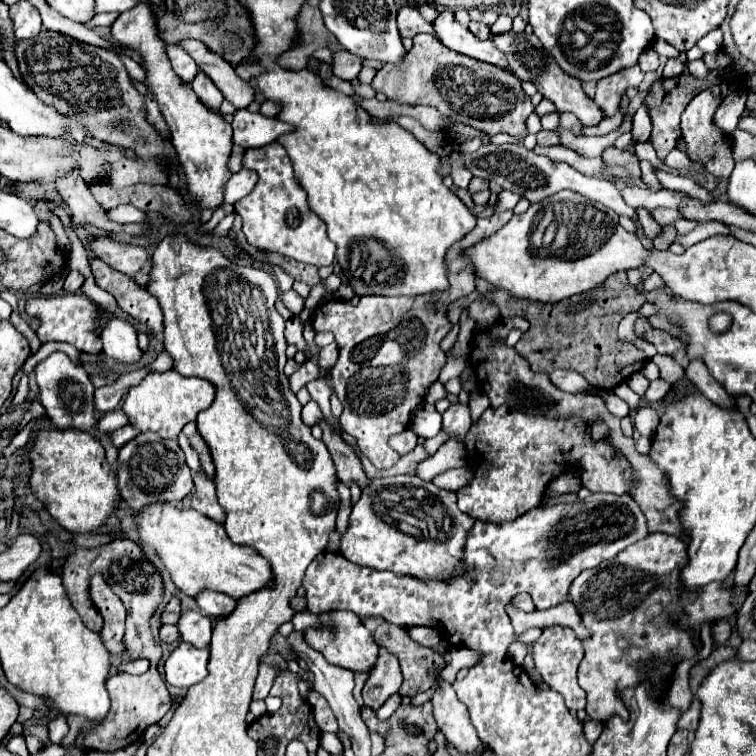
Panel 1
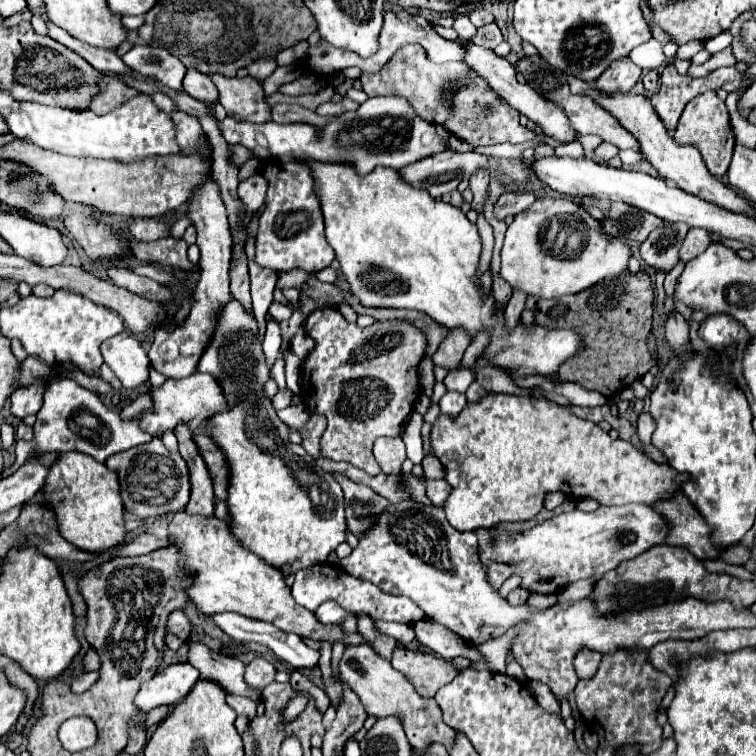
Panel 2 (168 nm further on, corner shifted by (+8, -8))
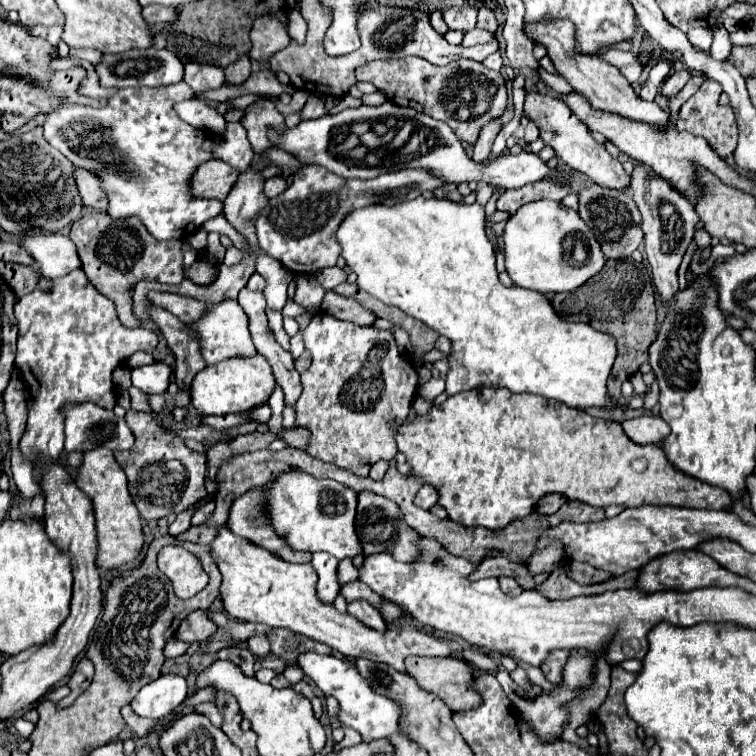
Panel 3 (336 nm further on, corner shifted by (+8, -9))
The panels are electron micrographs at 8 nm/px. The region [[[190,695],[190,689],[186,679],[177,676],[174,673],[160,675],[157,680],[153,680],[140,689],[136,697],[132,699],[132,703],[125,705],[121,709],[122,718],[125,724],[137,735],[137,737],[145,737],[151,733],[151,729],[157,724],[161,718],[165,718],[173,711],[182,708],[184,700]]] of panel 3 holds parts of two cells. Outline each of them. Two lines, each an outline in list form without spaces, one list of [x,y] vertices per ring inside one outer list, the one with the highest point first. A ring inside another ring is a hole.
[[[168,673],[143,686],[130,705],[137,716],[159,721],[182,708],[188,695],[190,689],[186,679]]]
[[[125,705],[121,709],[122,718],[125,724],[137,735],[137,737],[145,737],[151,733],[151,729],[157,724],[155,720],[137,716],[131,705]]]

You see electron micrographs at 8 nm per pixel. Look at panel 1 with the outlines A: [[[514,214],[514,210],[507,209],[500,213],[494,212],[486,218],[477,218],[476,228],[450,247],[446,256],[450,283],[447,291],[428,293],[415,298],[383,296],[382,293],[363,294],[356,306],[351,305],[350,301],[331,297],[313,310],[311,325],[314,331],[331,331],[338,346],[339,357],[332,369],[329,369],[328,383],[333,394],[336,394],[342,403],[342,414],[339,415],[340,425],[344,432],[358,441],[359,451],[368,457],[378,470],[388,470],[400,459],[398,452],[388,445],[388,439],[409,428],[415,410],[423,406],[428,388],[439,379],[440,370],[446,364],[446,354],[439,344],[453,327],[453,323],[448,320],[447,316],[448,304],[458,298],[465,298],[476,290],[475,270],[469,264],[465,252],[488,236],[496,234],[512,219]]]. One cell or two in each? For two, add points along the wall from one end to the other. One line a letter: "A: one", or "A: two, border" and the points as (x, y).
A: one

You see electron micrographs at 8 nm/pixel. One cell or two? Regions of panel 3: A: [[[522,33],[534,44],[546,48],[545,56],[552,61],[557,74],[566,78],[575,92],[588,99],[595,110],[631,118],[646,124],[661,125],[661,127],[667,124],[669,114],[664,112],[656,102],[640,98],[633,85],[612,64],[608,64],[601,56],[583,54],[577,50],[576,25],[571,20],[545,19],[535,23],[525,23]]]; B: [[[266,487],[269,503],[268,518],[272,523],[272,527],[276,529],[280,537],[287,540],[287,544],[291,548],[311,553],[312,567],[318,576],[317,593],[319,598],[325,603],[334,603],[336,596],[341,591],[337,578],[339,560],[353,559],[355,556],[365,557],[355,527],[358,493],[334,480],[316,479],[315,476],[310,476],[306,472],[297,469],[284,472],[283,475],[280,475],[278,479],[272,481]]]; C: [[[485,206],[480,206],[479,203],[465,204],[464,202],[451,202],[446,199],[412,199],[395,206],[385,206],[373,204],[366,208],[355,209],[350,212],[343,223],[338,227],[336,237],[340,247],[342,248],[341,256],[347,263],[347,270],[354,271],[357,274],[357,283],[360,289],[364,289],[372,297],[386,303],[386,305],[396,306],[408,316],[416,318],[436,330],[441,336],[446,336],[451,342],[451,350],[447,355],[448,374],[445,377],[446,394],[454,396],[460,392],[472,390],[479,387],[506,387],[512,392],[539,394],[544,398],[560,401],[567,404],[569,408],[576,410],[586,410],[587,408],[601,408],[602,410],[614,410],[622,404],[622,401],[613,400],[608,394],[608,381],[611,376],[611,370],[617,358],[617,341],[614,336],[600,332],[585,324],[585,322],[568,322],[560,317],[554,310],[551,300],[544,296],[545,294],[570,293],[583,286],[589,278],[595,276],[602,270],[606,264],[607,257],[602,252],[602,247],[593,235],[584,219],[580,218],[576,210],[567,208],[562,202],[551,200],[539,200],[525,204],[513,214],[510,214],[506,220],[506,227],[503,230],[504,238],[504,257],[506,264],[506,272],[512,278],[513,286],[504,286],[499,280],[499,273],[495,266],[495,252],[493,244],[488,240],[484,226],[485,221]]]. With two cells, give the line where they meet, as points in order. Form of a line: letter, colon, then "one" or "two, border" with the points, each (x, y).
A: one
B: two, border (311, 553), (314, 551), (324, 551), (330, 553), (338, 561)
C: two, border (515, 285), (533, 289), (544, 294)

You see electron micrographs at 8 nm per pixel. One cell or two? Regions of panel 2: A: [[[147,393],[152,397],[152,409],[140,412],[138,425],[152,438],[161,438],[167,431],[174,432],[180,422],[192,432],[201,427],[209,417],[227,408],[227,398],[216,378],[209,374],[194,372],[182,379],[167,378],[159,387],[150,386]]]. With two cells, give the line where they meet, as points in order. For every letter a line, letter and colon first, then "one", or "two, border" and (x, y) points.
A: one

